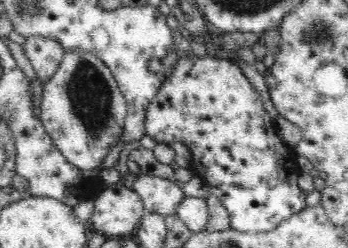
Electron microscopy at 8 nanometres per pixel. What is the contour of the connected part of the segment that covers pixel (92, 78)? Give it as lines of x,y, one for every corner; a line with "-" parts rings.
66,47
58,67
42,82
41,122
56,147
82,169
98,168
122,131
126,100
111,69
89,48

